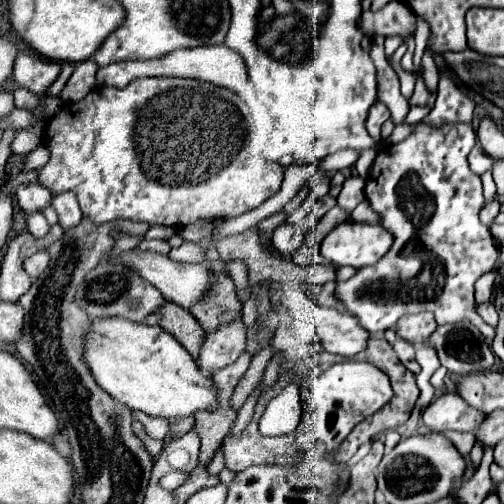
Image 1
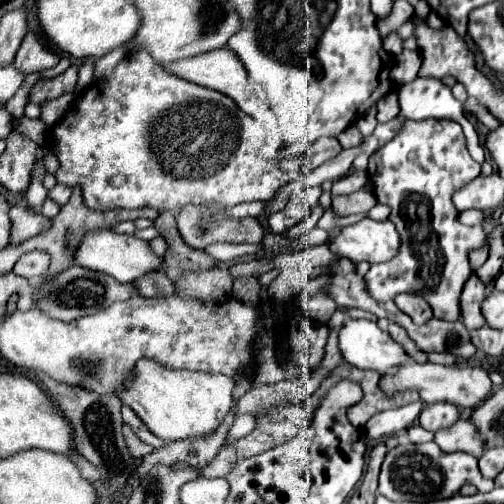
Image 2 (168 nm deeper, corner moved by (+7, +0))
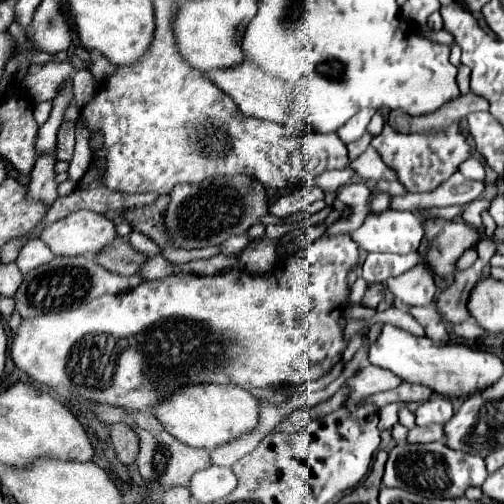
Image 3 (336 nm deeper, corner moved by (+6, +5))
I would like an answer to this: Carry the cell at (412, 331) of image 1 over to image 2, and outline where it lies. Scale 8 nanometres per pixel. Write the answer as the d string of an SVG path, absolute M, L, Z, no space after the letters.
M399 294L395 298L395 304L397 308L401 308L401 312L411 316L415 324L425 324L433 316L431 306L425 302L421 294Z

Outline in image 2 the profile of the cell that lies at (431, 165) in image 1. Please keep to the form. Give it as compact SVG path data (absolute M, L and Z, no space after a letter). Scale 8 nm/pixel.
M429 118L421 122L405 120L401 132L397 132L397 136L383 148L373 152L373 156L369 156L367 172L377 202L387 204L391 208L389 220L393 220L401 236L401 248L397 256L385 264L373 264L365 274L367 292L377 302L393 300L393 296L401 292L421 292L429 302L429 306L433 308L433 316L449 322L459 320L461 288L465 286L465 280L469 280L473 272L469 264L469 252L479 248L486 239L483 226L465 226L459 222L459 210L451 200L453 192L461 190L465 184L469 184L481 174L481 166L467 152L461 126L449 118Z

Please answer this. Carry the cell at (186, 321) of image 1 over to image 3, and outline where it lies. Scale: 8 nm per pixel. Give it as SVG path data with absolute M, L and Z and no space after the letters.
M122 237L114 239L114 243L106 247L102 255L94 255L94 261L98 265L106 267L106 271L114 271L116 275L134 275L146 259L148 259L146 255L140 255L138 251L134 251L128 245L128 241Z

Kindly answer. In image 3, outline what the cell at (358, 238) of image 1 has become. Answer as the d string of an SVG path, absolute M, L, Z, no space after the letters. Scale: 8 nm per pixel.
M388 209L382 213L370 213L362 227L352 233L352 239L368 253L406 255L418 251L424 239L424 227L422 219L412 211Z

